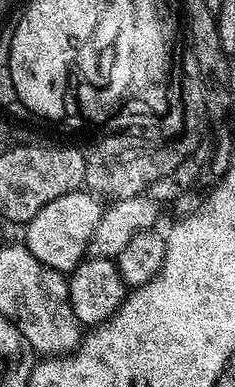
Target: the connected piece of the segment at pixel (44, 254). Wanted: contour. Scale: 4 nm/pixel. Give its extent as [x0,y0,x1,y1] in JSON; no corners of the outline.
[26,191,102,271]

